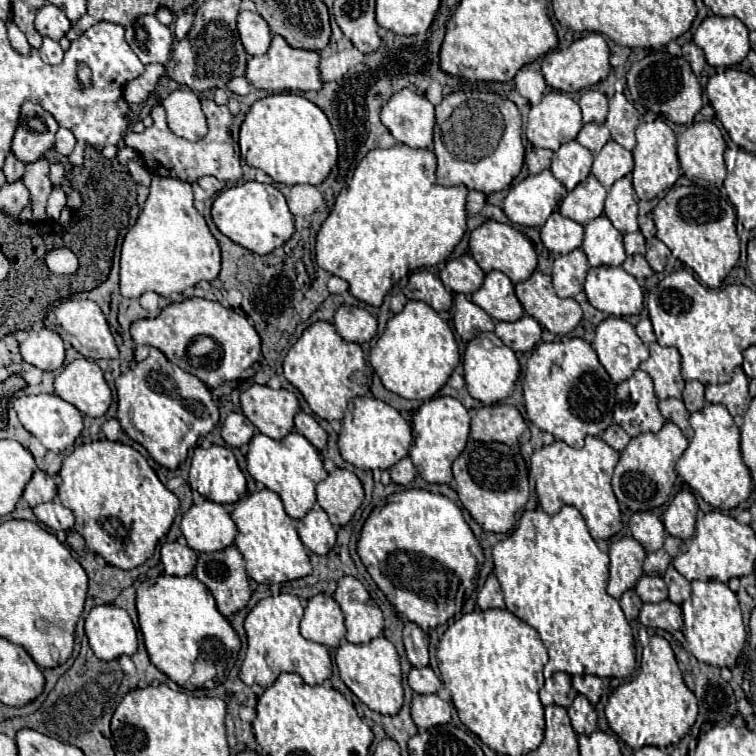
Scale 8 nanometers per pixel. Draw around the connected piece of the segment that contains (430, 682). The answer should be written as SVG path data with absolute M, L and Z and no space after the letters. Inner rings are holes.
M425 666L425 668L411 668L409 686L417 694L435 694L441 688L441 682L435 676L435 672L429 666Z

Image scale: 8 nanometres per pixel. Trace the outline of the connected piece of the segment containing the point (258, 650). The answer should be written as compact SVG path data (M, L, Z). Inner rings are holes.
M279 594L261 600L245 618L247 654L239 672L239 678L247 684L259 684L269 688L281 672L295 672L307 684L323 684L331 676L331 658L325 646L305 640L299 634L299 622L303 618L303 604L297 596Z

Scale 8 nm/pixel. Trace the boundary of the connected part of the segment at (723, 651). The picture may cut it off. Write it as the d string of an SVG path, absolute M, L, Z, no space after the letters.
M695 580L691 582L691 588L691 599L681 606L684 622L682 632L687 642L686 649L699 662L719 668L721 666L731 668L737 662L747 638L737 596L729 590L727 584L719 580L709 580L709 582Z

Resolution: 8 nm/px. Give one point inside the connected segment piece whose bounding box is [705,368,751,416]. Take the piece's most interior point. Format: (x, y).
(734, 395)

